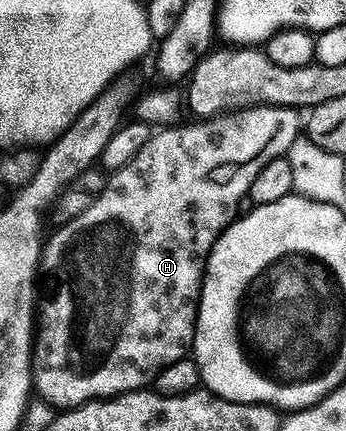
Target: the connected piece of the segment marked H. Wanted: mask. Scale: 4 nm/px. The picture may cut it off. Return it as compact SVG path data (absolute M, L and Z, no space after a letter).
M249 107L239 112L225 113L210 121L195 121L191 127L166 126L158 133L150 134L147 145L135 153L127 165L108 176L109 184L94 198L84 213L79 213L69 223L60 224L57 232L48 236L43 247L43 298L35 320L33 341L33 386L36 394L58 409L78 407L93 399L108 399L125 391L148 388L153 378L167 365L186 358L193 345L197 324L197 296L201 294L201 277L205 270L205 258L215 241L238 218L237 206L248 196L255 173L267 165L267 161L282 158L303 131L303 115L296 107Z

